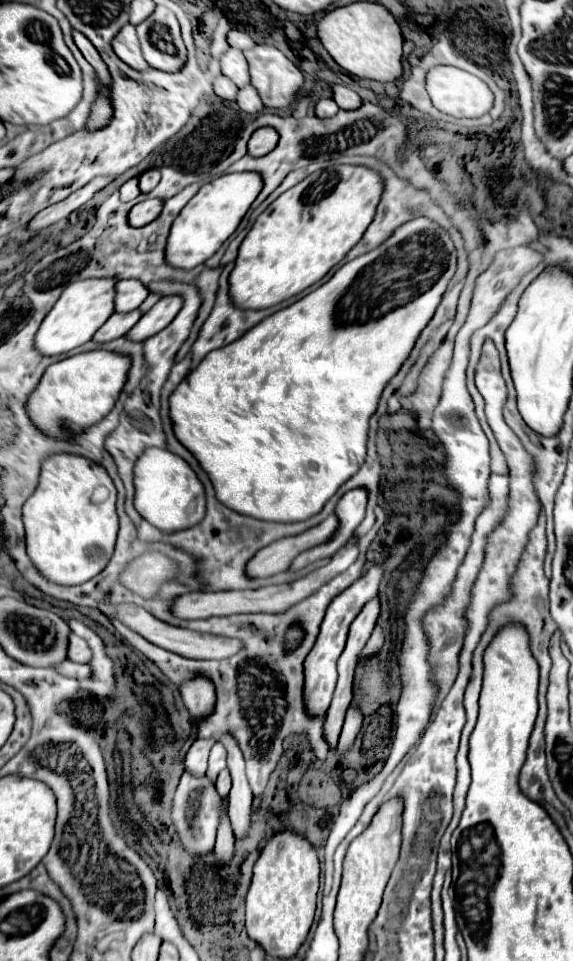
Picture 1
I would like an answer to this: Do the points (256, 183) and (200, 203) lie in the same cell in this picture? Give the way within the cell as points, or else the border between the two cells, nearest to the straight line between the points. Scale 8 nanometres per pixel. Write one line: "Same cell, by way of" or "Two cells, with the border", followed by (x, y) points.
Same cell, by way of (233, 195)

